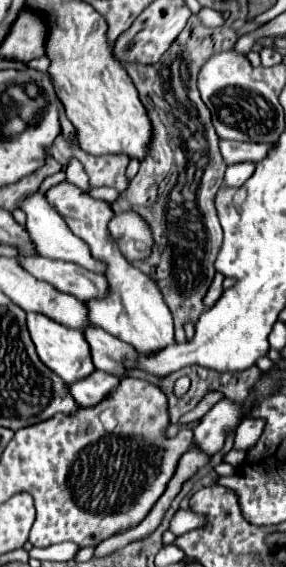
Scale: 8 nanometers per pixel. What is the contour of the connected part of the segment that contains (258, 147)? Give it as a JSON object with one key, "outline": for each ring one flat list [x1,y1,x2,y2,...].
{"outline":[[221,140,221,154,227,164,251,160,259,162,263,154,267,154,269,144,255,144,255,142,235,142,235,140]]}

